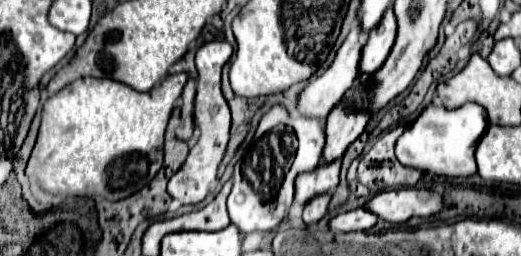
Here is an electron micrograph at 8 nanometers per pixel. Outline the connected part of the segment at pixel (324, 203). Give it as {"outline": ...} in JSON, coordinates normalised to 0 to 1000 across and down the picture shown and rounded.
{"outline":[[[614,762],[614,770],[603,770],[599,785],[591,785],[587,809],[583,809],[583,848],[580,848],[583,871],[591,887],[607,879],[622,848],[622,832],[630,816],[630,793],[633,793],[633,762]]]}

